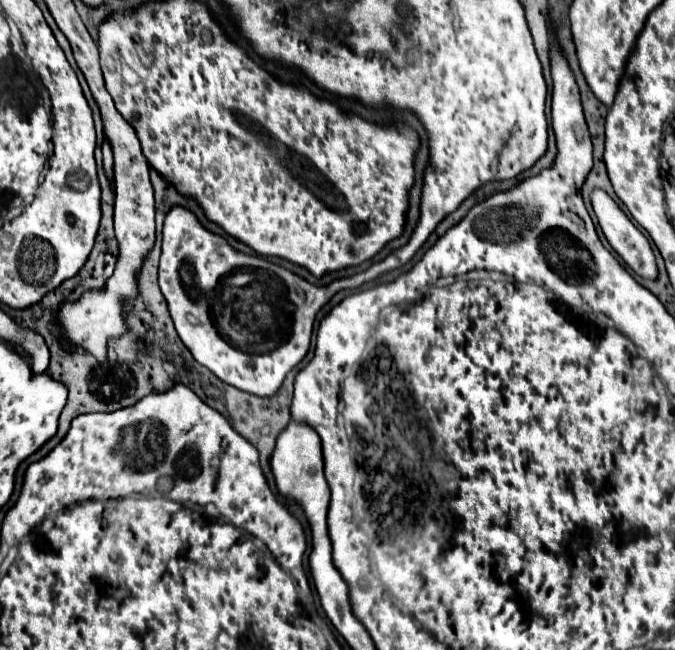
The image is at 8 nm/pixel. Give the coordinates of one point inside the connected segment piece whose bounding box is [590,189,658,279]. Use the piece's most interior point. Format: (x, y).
(627, 240)

